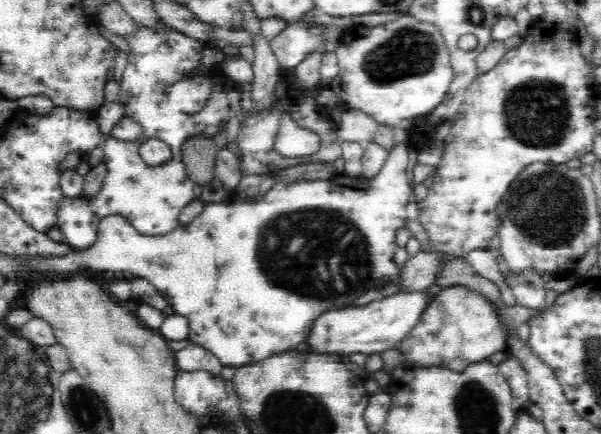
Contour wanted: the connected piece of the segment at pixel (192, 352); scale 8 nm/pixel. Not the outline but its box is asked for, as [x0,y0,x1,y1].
[174,341,223,375]

